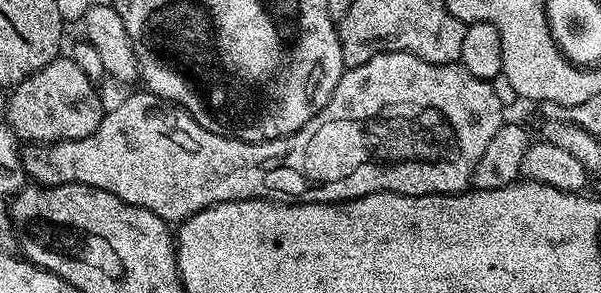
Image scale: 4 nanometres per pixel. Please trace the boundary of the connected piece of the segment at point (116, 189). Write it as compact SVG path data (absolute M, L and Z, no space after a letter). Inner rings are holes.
M378 52L367 62L363 62L363 66L355 66L345 71L341 76L339 86L335 86L330 101L314 117L311 117L301 129L297 129L294 133L287 136L261 143L236 140L230 136L224 136L205 129L181 105L164 100L161 96L157 96L148 90L140 90L141 92L135 93L134 96L127 97L122 104L115 105L110 112L108 109L102 115L97 129L91 134L87 134L87 138L64 140L58 144L29 144L27 148L29 150L29 156L27 152L27 176L34 185L42 188L63 186L64 184L86 184L92 188L107 190L107 194L115 194L115 198L119 198L131 206L139 206L140 208L151 210L156 216L163 218L167 222L174 222L173 220L184 222L199 210L210 208L213 204L222 204L232 200L275 200L278 202L293 201L303 204L335 204L346 200L354 200L367 194L375 194L376 192L394 192L404 196L443 196L454 192L463 192L470 187L472 171L475 170L476 163L482 158L483 150L486 150L487 146L490 145L491 138L495 137L495 132L499 130L503 123L501 100L497 97L497 92L493 87L494 85L490 81L475 78L466 68L460 67L456 63L432 64L410 52ZM395 102L411 104L411 106L431 104L433 108L439 108L439 120L437 120L437 116L433 116L435 120L425 120L425 122L431 122L427 126L429 132L403 132L403 134L397 132L397 136L395 134L389 136L389 134L377 132L379 118L381 118L381 108L385 104L395 104Z

